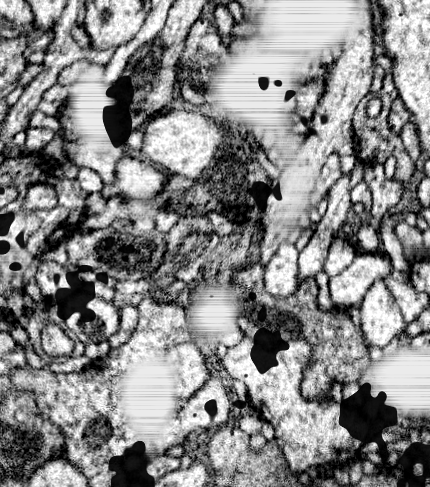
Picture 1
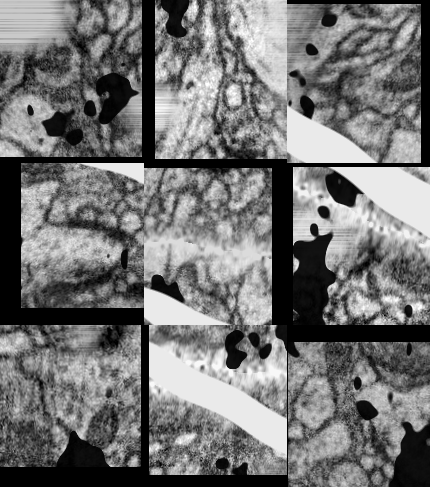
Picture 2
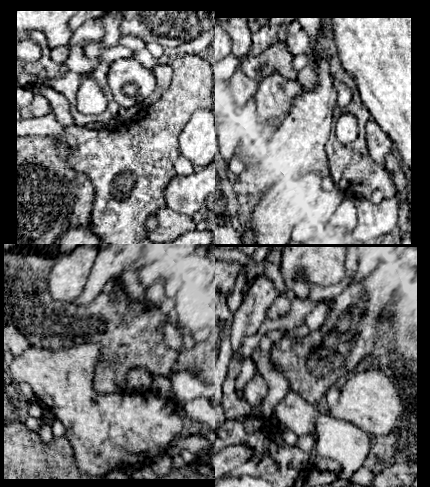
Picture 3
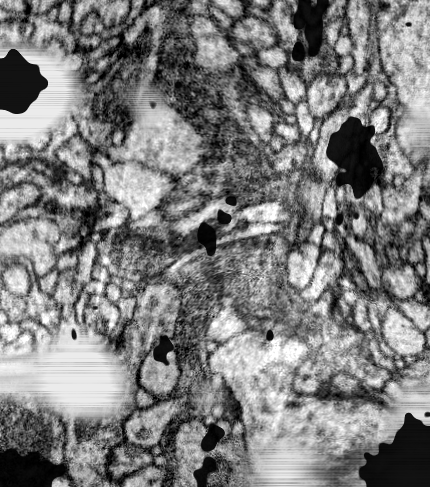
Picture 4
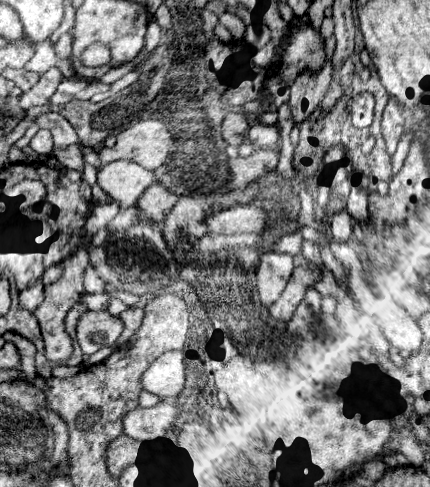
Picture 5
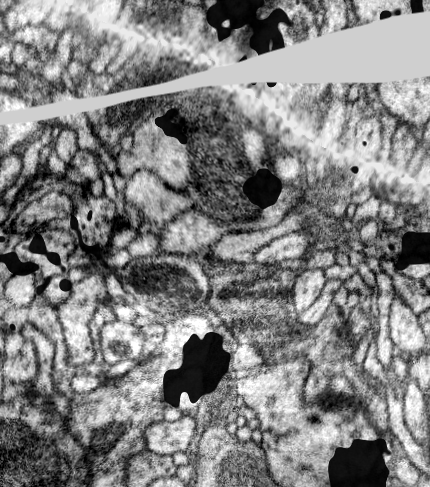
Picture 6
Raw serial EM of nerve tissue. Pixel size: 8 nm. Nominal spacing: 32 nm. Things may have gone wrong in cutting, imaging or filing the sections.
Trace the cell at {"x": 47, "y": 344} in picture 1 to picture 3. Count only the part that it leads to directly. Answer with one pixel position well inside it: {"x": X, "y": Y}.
{"x": 92, "y": 102}

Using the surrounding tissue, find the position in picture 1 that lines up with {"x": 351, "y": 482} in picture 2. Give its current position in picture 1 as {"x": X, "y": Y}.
{"x": 231, "y": 446}

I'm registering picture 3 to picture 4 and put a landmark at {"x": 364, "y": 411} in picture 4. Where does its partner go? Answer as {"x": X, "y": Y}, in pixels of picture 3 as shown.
{"x": 152, "y": 407}

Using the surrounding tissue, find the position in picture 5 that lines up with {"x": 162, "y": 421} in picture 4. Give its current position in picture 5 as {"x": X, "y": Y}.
{"x": 166, "y": 419}

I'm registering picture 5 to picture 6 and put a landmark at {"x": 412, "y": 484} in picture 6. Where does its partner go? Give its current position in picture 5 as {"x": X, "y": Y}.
{"x": 419, "y": 460}

